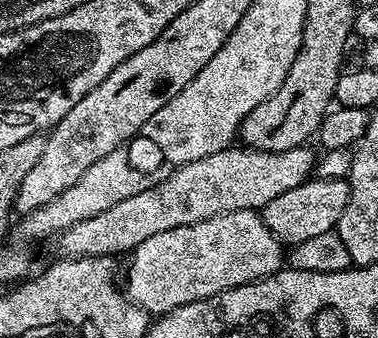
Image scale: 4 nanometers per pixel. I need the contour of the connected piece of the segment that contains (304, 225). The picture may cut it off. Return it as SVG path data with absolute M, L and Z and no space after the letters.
M312 176L297 187L281 193L275 200L270 200L263 206L261 213L269 232L273 232L275 238L292 248L311 236L334 231L341 220L341 212L345 212L345 204L349 204L350 191L351 183L346 177Z

